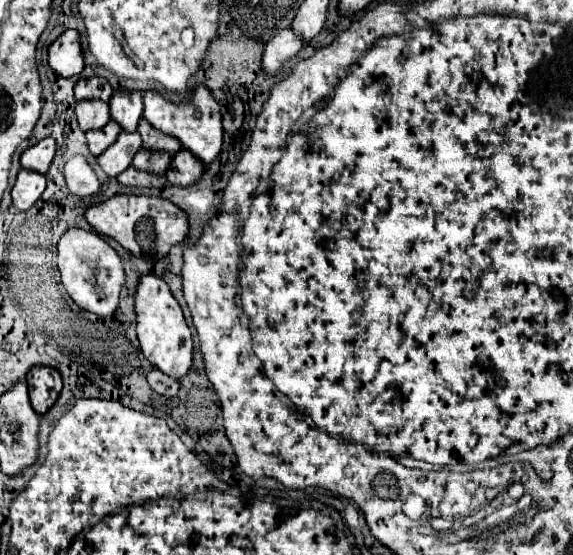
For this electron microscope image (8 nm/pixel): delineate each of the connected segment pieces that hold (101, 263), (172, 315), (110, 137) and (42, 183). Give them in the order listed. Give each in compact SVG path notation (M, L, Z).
M68 229L58 241L58 269L62 283L74 303L98 317L110 317L120 301L126 273L118 253L96 233L84 229Z
M146 275L138 283L136 291L136 323L138 323L138 341L144 357L158 367L162 373L182 379L190 369L192 369L192 333L184 321L182 309L174 295L170 293L168 285L156 277L156 275Z
M110 121L104 129L98 129L98 131L88 131L86 133L86 139L88 139L88 149L94 157L102 155L114 141L116 137L120 135L120 125L116 125L114 121Z
M20 169L16 183L12 187L12 203L18 211L28 211L44 193L46 187L46 179L40 173L28 171L28 169Z

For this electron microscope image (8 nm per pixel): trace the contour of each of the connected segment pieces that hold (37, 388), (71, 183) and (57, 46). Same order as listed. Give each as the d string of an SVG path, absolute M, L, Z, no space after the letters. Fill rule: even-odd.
M36 365L28 371L26 381L28 381L28 393L30 393L30 403L32 403L34 411L46 413L54 405L60 389L62 389L62 377L60 377L58 369L46 367L46 365Z
M76 155L66 161L64 175L66 175L66 185L70 193L76 197L92 197L100 189L100 181L96 173L92 171L92 167L82 155Z
M68 29L66 33L62 33L50 45L48 53L50 53L48 63L58 77L68 79L68 77L82 73L84 59L80 53L80 39L78 39L78 33L74 29Z

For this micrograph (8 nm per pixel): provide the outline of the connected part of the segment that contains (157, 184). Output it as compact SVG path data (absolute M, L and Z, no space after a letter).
M134 167L126 169L116 179L118 179L120 185L138 187L138 189L144 189L144 187L148 187L148 189L162 189L166 185L166 177L156 177L156 175L150 175L150 173L142 173L142 171L136 171Z

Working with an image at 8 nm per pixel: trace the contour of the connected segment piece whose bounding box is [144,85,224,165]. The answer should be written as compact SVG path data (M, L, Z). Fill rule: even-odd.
M198 85L194 91L194 97L190 103L184 105L176 105L176 103L168 103L166 99L162 99L158 93L148 91L144 95L144 119L156 129L162 131L170 137L176 137L184 149L188 149L190 153L194 153L194 157L198 157L204 165L210 165L216 155L222 149L222 117L220 117L220 105L214 101L212 93Z

